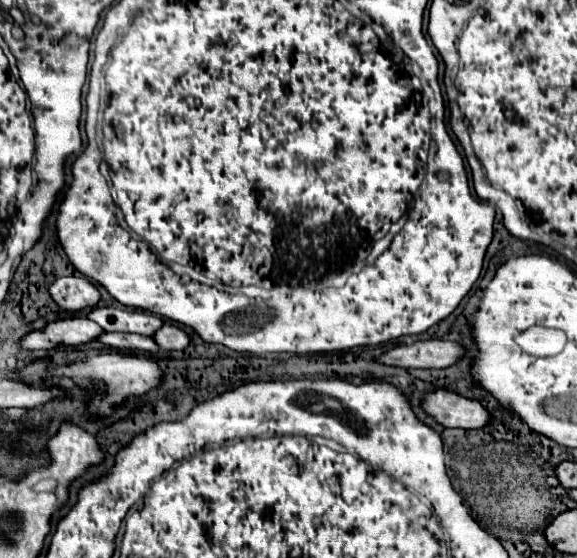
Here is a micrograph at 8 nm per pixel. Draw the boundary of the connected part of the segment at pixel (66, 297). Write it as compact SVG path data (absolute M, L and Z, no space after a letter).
M83 276L57 278L49 286L49 294L59 308L69 312L93 308L99 302L99 290Z

